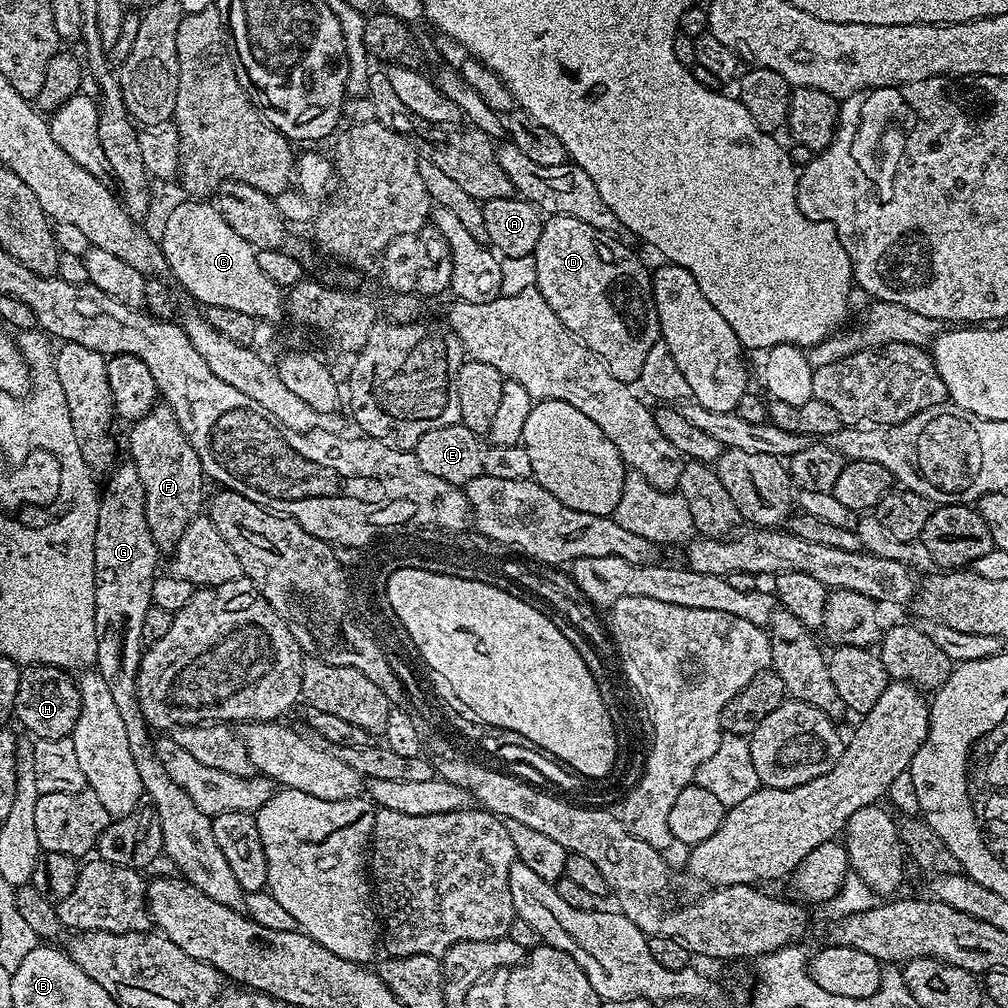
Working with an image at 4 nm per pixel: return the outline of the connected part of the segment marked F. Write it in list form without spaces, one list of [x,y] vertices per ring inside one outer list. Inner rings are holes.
[[[160,402],[141,420],[131,425],[132,433],[128,436],[128,448],[132,451],[131,459],[142,478],[142,490],[146,498],[146,526],[154,538],[157,549],[171,550],[182,538],[186,526],[201,515],[206,504],[204,467],[194,454],[194,446],[178,426],[174,410]],[[201,507],[201,508],[200,508]]]

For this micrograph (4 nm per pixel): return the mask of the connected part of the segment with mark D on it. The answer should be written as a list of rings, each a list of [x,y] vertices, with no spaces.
[[[548,216],[547,219],[545,219],[544,229],[538,238],[538,246],[534,253],[536,257],[535,288],[540,291],[542,298],[546,298],[550,310],[554,310],[554,314],[558,314],[558,318],[568,327],[569,332],[575,334],[575,336],[608,367],[610,374],[614,374],[614,378],[618,378],[622,383],[629,386],[635,385],[637,381],[639,381],[640,375],[642,374],[642,366],[646,362],[646,354],[650,351],[650,346],[654,346],[657,340],[660,339],[658,310],[656,309],[654,298],[652,297],[652,277],[649,269],[644,269],[643,262],[631,252],[632,250],[629,245],[623,244],[613,233],[598,230],[578,218],[570,218],[569,216]]]

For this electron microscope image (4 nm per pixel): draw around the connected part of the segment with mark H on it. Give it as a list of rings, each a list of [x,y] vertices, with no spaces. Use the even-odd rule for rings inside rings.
[[[30,664],[20,673],[18,702],[14,713],[20,723],[36,740],[53,740],[72,735],[80,713],[80,689],[67,671],[52,664]]]

